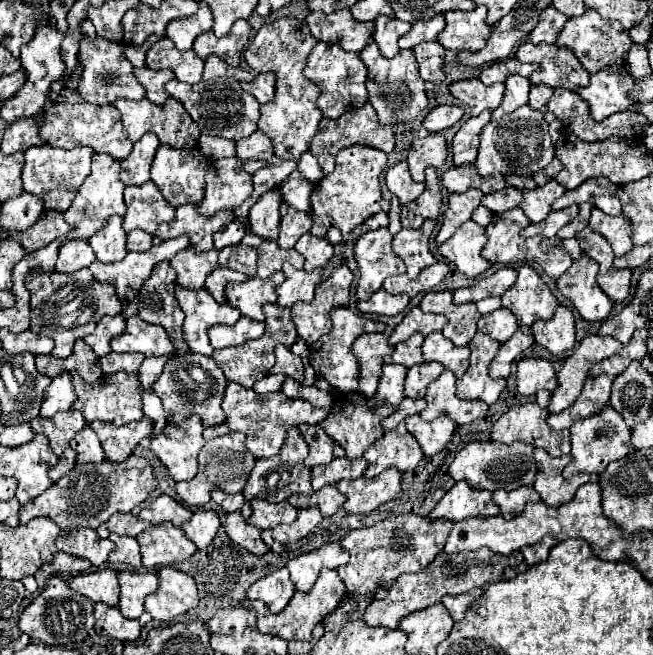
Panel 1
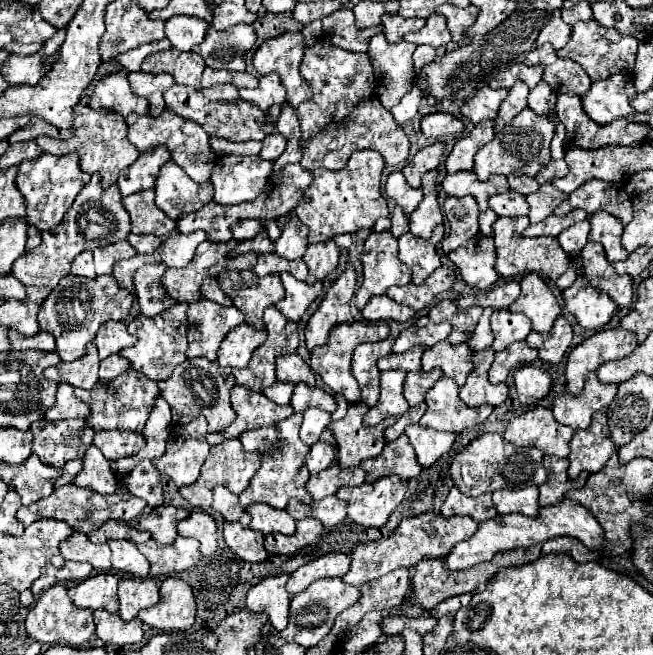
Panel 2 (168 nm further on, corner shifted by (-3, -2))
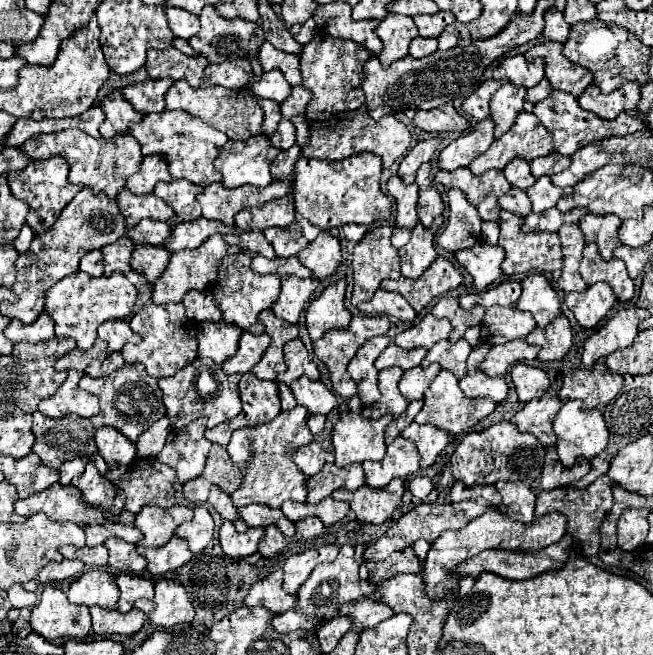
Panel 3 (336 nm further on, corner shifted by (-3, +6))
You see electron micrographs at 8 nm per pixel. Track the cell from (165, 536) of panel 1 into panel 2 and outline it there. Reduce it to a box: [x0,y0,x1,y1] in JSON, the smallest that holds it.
[137,537,201,577]

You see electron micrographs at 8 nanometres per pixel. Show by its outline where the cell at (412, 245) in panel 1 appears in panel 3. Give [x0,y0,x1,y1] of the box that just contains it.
[399,223,437,279]

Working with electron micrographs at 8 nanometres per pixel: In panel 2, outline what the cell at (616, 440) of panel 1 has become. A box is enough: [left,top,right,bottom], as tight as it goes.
[567,411,617,479]

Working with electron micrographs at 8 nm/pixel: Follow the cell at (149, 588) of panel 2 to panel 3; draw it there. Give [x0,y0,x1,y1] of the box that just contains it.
[115,573,153,613]

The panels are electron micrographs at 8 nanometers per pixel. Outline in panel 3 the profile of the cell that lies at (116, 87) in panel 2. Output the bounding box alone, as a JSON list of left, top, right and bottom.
[101,91,143,139]

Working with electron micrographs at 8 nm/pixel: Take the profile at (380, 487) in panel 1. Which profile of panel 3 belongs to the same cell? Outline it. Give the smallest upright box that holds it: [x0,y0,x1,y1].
[331,477,405,525]

